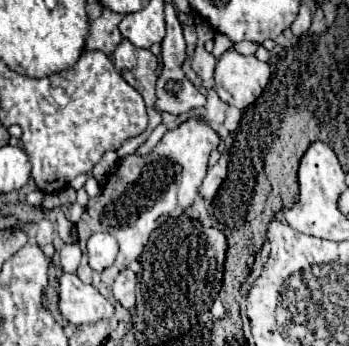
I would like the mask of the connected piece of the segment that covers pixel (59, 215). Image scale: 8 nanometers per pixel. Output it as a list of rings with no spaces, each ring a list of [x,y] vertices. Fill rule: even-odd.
[[[55,207],[53,213],[55,213],[55,221],[57,221],[57,231],[59,231],[59,237],[63,239],[63,243],[75,241],[75,229],[73,229],[73,225],[67,221],[67,217],[63,215],[61,207]]]

